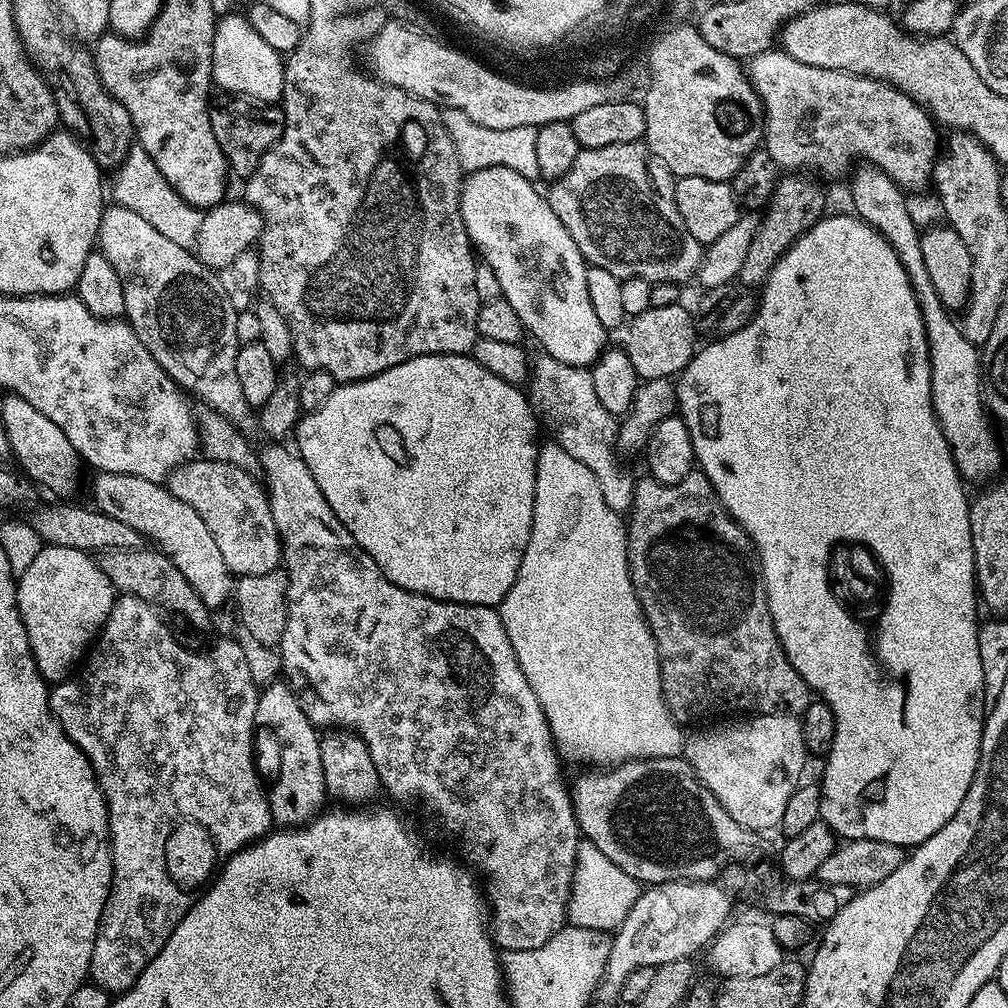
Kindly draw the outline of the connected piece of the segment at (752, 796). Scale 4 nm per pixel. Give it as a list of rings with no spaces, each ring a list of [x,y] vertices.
[[[749,715],[740,718],[736,728],[732,724],[724,724],[721,728],[708,728],[705,732],[696,732],[684,742],[684,759],[694,770],[694,774],[718,798],[718,802],[743,828],[761,830],[779,825],[782,813],[786,811],[786,802],[790,802],[790,794],[802,783],[800,775],[804,772],[806,749],[802,738],[802,726],[794,716],[757,716]]]

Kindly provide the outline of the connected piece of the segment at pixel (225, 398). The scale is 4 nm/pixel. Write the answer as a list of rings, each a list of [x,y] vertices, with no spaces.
[[[119,206],[105,207],[104,217],[100,219],[100,235],[98,237],[98,250],[110,262],[110,266],[114,266],[114,270],[118,272],[118,278],[122,280],[122,295],[126,298],[126,306],[124,307],[124,316],[129,326],[134,330],[134,334],[138,334],[138,338],[142,342],[142,346],[146,346],[146,350],[150,350],[152,357],[162,366],[162,370],[168,375],[174,383],[180,385],[185,393],[197,396],[203,405],[215,409],[216,412],[225,416],[235,428],[241,430],[255,429],[258,424],[257,409],[250,402],[246,402],[246,394],[242,394],[242,385],[238,383],[238,354],[242,347],[239,338],[236,337],[236,311],[234,306],[230,306],[230,298],[226,298],[226,294],[220,285],[220,277],[213,269],[208,268],[193,254],[187,247],[172,242],[165,235],[160,234],[158,230],[150,226],[141,215],[136,214],[130,209]]]

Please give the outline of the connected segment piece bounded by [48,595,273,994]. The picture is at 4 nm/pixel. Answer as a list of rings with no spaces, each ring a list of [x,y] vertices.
[[[121,595],[112,605],[104,627],[100,629],[78,671],[69,675],[68,679],[59,681],[48,693],[48,705],[62,730],[92,763],[108,807],[112,884],[108,887],[88,970],[91,983],[105,988],[109,994],[119,994],[134,987],[142,970],[146,970],[158,950],[166,946],[170,934],[174,934],[174,926],[182,922],[217,871],[214,866],[210,866],[210,869],[186,868],[186,892],[176,890],[178,878],[172,874],[170,864],[162,862],[164,830],[158,828],[162,826],[162,800],[170,800],[168,786],[182,786],[182,774],[188,778],[188,774],[192,776],[200,770],[208,770],[210,776],[214,776],[214,770],[226,770],[226,778],[234,776],[234,786],[240,786],[234,790],[246,792],[246,796],[238,794],[242,806],[246,802],[246,810],[242,810],[246,814],[246,826],[242,822],[240,836],[250,838],[250,844],[253,844],[268,835],[273,827],[266,788],[260,785],[256,760],[252,757],[252,731],[258,728],[258,684],[256,688],[243,646],[236,640],[220,640],[210,645],[208,652],[191,652],[186,645],[176,641],[175,634],[164,625],[163,618],[156,605],[136,596]]]

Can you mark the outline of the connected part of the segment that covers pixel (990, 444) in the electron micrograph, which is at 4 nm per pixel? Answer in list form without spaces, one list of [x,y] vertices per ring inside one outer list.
[[[861,163],[852,176],[852,208],[865,224],[869,224],[878,234],[890,242],[898,262],[910,278],[910,286],[916,295],[916,301],[922,314],[922,322],[928,335],[928,353],[930,354],[930,374],[932,375],[932,409],[936,411],[936,420],[940,423],[942,434],[952,451],[956,468],[965,481],[984,480],[988,482],[1004,464],[1000,453],[1000,444],[992,433],[993,421],[986,407],[985,389],[982,387],[982,356],[977,345],[965,338],[959,323],[951,320],[949,309],[938,298],[930,274],[926,274],[926,264],[922,259],[921,229],[916,227],[906,210],[905,189],[893,182],[881,168],[873,164]]]

